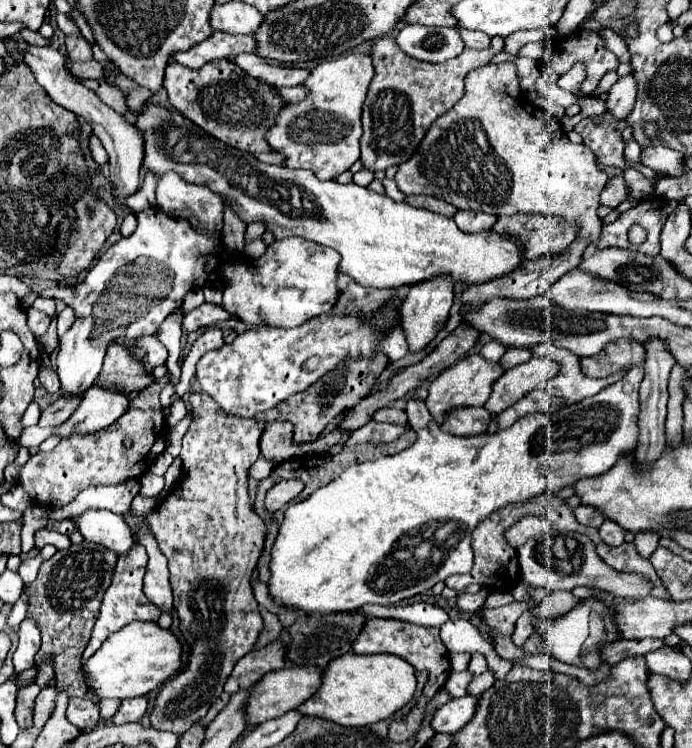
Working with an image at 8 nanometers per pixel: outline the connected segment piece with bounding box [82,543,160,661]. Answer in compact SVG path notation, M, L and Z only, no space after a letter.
M136 543L128 553L124 553L118 559L118 565L116 565L116 571L114 571L114 577L112 577L112 585L104 593L104 599L102 599L102 605L100 605L100 615L98 615L98 621L94 625L92 639L90 639L90 643L88 643L88 647L82 655L84 661L98 649L98 645L104 643L104 639L108 635L112 635L114 631L120 631L130 621L150 621L152 619L150 615L154 615L154 621L156 621L160 617L160 609L154 603L150 603L150 599L142 591L142 579L144 579L144 573L146 573L146 563L148 563L148 555L146 555L144 545L140 545L140 543Z

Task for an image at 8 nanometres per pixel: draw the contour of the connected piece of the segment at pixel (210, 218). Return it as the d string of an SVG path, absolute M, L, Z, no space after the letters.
M164 173L162 177L158 177L156 203L164 213L170 213L174 217L186 217L198 233L212 235L212 237L218 237L222 233L222 211L224 211L222 203L224 203L224 197L206 189L206 185L186 183L186 181L182 181L182 177L178 177L178 173Z

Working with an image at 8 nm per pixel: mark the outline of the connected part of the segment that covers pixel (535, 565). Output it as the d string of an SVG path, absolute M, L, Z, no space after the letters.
M550 529L540 537L528 539L528 543L520 545L516 553L520 565L520 579L534 587L544 587L548 591L556 589L570 591L578 585L586 585L592 589L608 591L614 597L628 597L628 599L646 597L650 593L650 583L644 577L610 571L610 567L596 555L592 541L580 533L560 533L556 529Z

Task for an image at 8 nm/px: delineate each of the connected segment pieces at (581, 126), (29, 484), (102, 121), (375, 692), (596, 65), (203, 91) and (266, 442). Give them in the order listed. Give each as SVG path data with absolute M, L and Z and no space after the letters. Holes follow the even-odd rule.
M610 113L602 115L600 125L592 123L590 119L582 119L574 131L582 135L584 145L590 147L590 151L600 159L604 165L614 165L624 169L624 141L622 141L622 131L628 127L626 121L614 121Z
M128 409L124 417L120 417L108 429L102 429L102 433L94 433L94 437L70 437L70 441L60 441L48 453L32 455L20 471L20 483L30 497L44 507L60 507L68 505L82 489L90 485L118 485L128 479L142 477L154 463L156 455L166 449L168 425L162 411ZM126 437L134 441L130 449L122 449L122 441Z
M28 45L26 53L24 53L24 59L26 59L26 65L38 77L38 83L46 89L46 93L58 105L62 105L62 107L70 109L72 113L84 117L92 125L92 131L100 137L104 149L110 155L110 163L108 165L110 165L110 179L114 183L114 195L116 195L116 199L120 203L124 203L128 195L136 193L138 183L140 183L138 173L140 173L140 165L142 165L142 159L144 159L144 137L142 137L142 133L136 129L134 123L128 123L122 115L118 115L108 105L104 105L94 91L90 91L88 87L84 87L82 83L78 83L76 79L72 79L66 73L64 57L56 49Z
M344 653L330 661L322 673L320 689L298 707L298 713L302 717L320 717L346 727L362 727L394 715L414 697L414 691L414 667L400 657Z
M578 31L569 36L559 47L553 45L545 49L542 63L562 76L567 73L574 63L584 63L586 79L580 87L585 94L594 93L602 75L608 71L616 71L620 61L612 51L606 49L604 39L594 31Z
M228 59L210 61L196 71L172 61L166 67L164 87L168 91L168 103L208 135L242 151L270 151L270 147L266 147L264 135L266 129L274 125L278 109L286 103L276 95L274 87L246 77L246 73L242 73Z
M274 421L274 423L266 423L264 427L264 433L260 437L260 453L264 459L278 465L292 457L320 453L338 444L345 445L351 433L335 429L313 442L296 444L293 441L293 425L284 421Z

